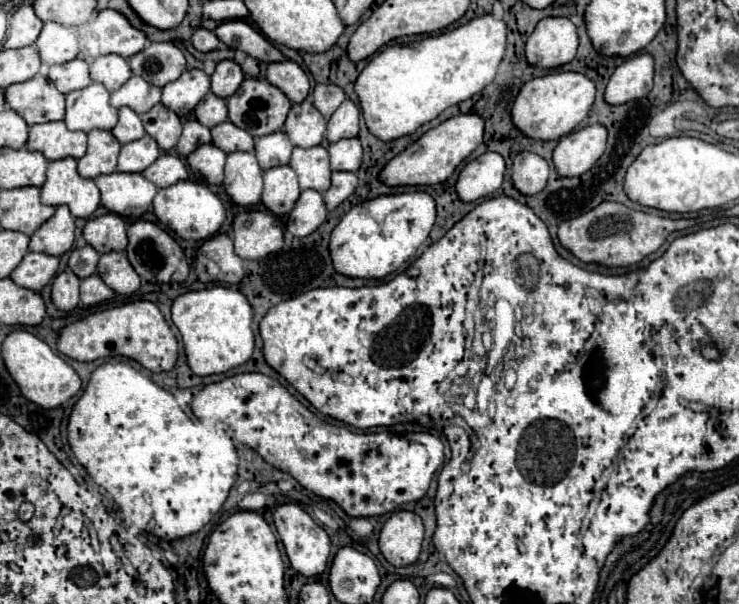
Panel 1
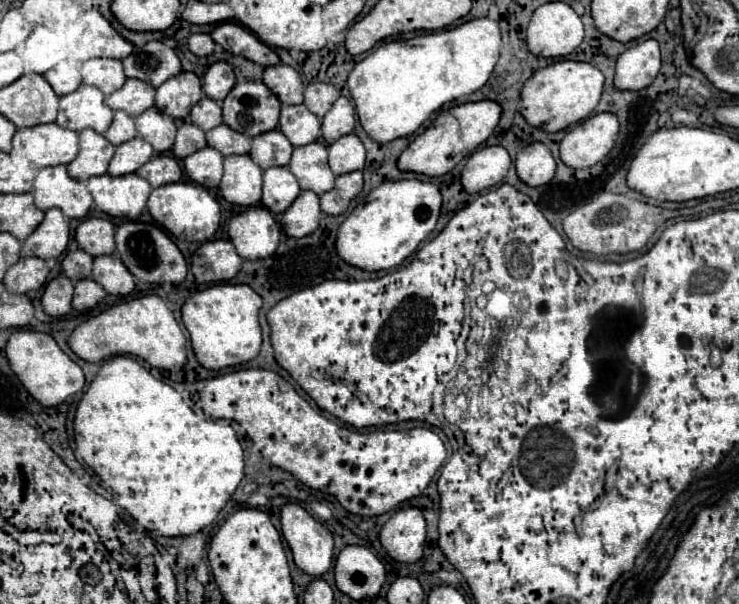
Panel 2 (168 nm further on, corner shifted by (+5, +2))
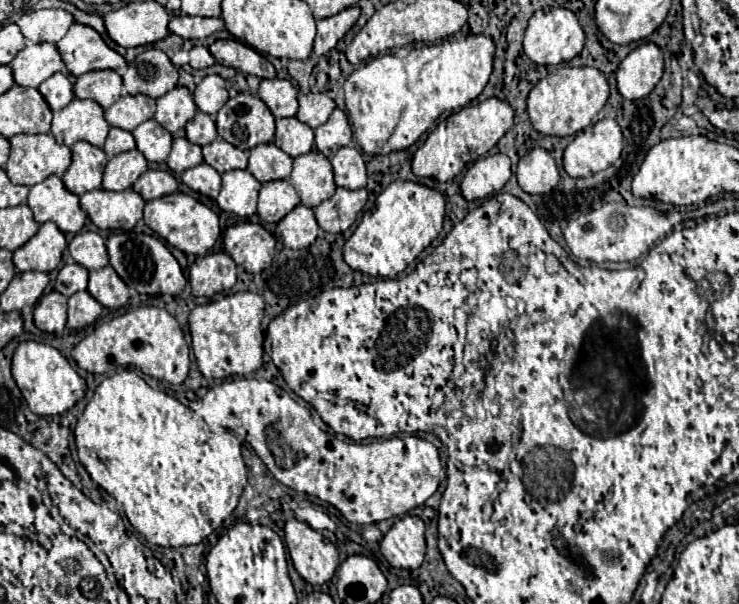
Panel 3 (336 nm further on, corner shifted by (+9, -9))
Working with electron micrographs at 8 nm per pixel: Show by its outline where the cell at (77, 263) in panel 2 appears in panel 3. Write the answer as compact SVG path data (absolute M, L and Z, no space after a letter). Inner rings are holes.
M65 264L55 280L55 290L63 296L71 296L75 292L87 290L87 270L77 264Z

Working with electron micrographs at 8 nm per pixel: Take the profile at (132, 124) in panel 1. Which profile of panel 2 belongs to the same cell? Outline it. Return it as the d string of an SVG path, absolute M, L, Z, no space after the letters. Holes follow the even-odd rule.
M115 111L113 123L111 123L111 127L107 129L105 137L107 137L113 145L121 145L121 143L133 139L135 135L137 135L135 119L133 119L131 115L127 115L125 111Z

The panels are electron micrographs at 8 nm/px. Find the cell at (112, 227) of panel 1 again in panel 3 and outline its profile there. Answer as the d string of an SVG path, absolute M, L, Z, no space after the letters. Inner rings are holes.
M79 232L69 242L69 256L85 270L99 270L107 266L107 252L103 238L95 232Z

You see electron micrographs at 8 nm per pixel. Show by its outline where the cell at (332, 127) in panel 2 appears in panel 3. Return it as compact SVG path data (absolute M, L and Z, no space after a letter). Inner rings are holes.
M337 108L333 110L331 118L315 130L315 146L327 158L333 158L335 152L345 144L351 144L351 140L353 140L351 126L345 114Z

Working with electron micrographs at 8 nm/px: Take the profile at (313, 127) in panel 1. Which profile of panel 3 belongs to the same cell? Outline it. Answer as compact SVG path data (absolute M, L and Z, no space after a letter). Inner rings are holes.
M279 118L275 120L277 132L273 144L281 148L287 156L297 158L313 150L313 130L301 124L297 118Z

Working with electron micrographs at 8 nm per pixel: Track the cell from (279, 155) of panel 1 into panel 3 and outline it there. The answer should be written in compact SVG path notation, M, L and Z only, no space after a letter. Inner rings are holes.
M259 144L257 148L249 150L249 166L247 170L253 174L257 182L271 182L271 180L287 180L291 172L293 160L281 152L273 144Z

